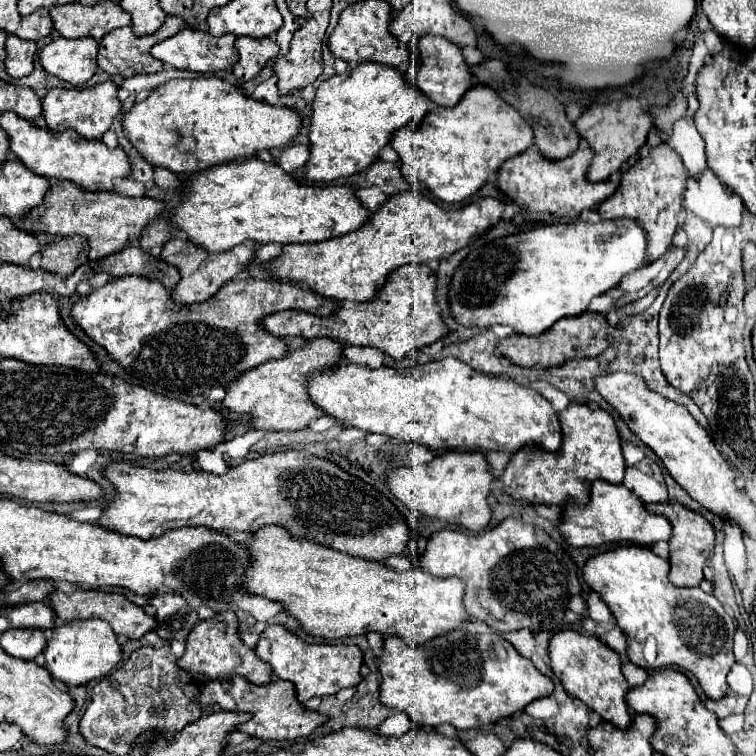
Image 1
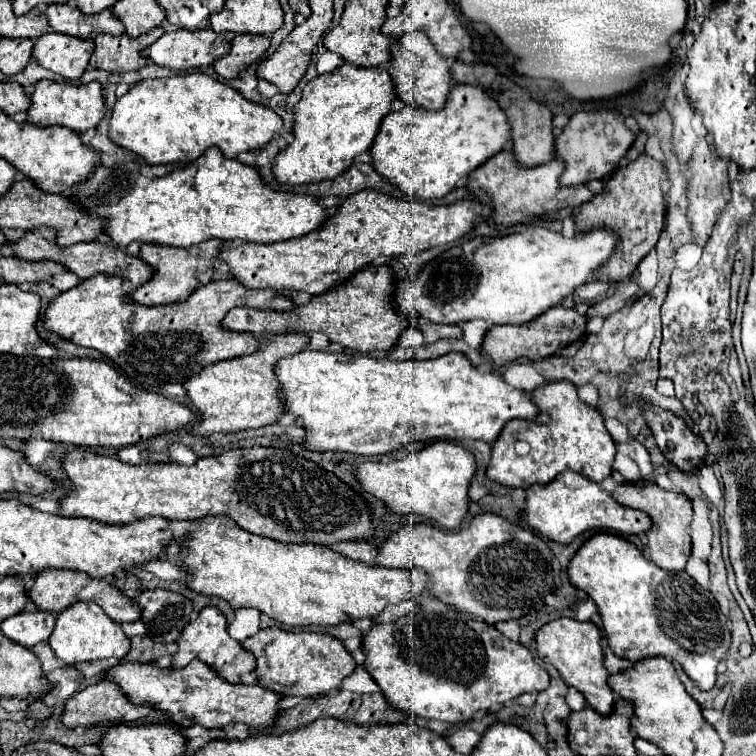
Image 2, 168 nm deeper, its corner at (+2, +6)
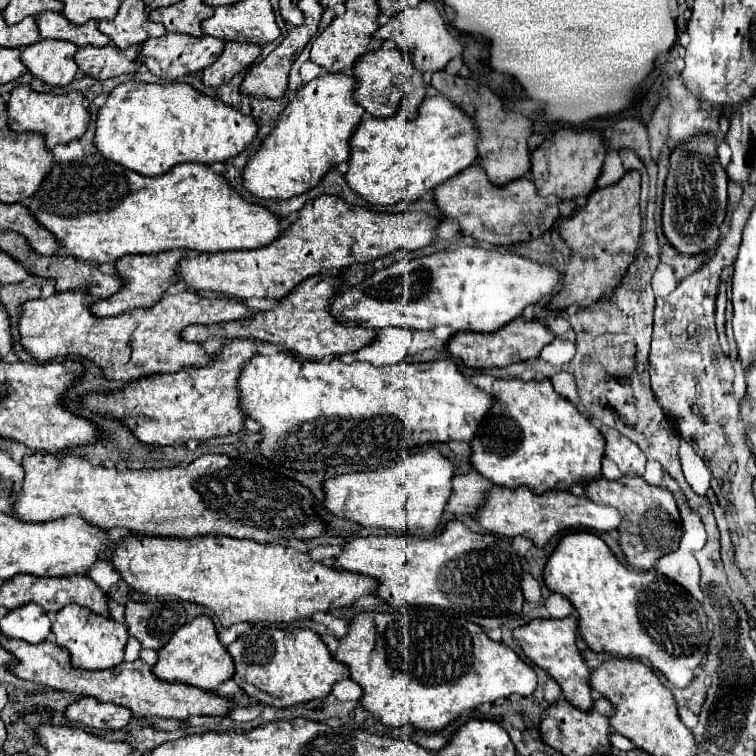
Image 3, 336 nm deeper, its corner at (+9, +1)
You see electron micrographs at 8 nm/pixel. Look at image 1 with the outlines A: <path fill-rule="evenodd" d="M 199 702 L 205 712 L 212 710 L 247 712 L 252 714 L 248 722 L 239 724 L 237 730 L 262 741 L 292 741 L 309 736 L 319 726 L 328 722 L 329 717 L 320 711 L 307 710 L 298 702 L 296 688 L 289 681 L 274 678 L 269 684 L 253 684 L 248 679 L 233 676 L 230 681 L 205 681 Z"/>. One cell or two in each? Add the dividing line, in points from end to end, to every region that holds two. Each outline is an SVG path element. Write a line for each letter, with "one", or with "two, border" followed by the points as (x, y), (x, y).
A: one

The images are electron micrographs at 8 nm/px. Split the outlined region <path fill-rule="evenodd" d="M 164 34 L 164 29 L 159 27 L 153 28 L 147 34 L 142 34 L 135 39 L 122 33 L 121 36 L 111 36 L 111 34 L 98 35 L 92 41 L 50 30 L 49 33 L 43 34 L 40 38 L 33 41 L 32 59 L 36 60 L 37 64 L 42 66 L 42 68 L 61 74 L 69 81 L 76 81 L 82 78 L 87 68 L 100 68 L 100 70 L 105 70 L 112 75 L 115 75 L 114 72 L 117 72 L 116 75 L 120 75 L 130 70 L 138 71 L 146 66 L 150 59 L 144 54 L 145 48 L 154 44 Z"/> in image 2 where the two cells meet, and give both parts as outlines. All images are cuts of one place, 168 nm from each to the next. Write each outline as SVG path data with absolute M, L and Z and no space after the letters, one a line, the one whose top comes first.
M159 27L135 39L128 37L125 33L121 36L98 35L93 40L95 47L90 57L89 68L100 68L112 75L115 75L114 72L120 75L130 70L138 71L150 62L144 54L145 48L154 44L164 34L164 29Z
M50 30L33 41L32 59L42 68L61 74L69 81L76 81L89 68L94 47L92 40Z

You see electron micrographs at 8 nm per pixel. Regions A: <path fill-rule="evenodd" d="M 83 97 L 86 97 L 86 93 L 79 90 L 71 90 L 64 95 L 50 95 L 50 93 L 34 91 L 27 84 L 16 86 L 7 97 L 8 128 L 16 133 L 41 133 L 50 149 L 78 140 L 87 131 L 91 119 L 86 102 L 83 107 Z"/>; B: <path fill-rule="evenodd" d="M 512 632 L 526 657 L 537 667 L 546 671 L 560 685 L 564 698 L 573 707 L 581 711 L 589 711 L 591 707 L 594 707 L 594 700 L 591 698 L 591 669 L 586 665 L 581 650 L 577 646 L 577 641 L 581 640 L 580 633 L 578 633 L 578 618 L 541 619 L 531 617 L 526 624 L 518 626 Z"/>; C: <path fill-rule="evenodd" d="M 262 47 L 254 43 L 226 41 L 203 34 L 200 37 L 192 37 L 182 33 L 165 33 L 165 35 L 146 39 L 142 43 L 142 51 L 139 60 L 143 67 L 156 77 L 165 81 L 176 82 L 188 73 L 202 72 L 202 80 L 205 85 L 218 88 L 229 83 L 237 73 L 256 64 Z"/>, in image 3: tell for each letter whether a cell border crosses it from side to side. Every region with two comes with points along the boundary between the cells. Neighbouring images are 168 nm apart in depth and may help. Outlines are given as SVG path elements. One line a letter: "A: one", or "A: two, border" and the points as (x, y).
A: one
B: one
C: two, border (225, 42), (223, 50), (217, 58), (201, 71)

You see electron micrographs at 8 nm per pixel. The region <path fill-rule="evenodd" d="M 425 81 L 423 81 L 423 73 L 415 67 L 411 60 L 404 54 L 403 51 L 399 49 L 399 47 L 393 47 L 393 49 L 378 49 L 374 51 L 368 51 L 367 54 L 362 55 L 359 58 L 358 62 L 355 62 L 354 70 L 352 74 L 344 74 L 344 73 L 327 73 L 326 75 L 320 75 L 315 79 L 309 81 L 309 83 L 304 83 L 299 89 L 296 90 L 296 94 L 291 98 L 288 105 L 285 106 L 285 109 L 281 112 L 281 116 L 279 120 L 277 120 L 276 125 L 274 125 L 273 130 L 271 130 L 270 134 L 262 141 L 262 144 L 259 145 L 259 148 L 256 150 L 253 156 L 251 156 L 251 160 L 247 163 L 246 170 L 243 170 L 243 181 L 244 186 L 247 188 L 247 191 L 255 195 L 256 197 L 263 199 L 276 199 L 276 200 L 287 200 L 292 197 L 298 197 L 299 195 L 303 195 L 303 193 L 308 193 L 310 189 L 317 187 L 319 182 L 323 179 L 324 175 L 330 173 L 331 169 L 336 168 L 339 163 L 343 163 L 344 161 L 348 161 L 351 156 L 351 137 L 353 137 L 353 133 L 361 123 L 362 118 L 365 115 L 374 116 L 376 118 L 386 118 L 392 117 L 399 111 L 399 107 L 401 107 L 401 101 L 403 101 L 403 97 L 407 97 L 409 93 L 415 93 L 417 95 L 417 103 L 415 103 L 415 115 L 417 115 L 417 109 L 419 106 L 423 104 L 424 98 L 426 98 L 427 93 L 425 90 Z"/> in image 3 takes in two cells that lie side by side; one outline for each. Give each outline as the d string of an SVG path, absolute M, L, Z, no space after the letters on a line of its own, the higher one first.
M399 47L368 51L367 54L359 58L358 62L355 62L352 75L357 79L355 100L359 106L363 107L367 115L376 118L395 115L401 107L403 97L407 97L409 93L417 95L417 103L415 103L415 115L417 115L417 109L423 104L424 98L427 96L423 73L411 63L411 60Z
M327 73L304 83L281 112L270 134L262 141L243 170L247 191L263 199L287 200L317 187L324 175L351 156L351 137L366 113L355 100L357 79L352 74Z

